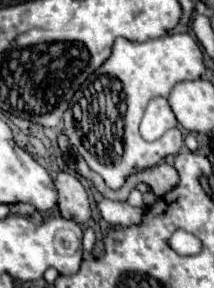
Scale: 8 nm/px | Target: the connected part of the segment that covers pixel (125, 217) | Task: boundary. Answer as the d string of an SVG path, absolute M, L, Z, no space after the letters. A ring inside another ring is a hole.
M102 198L98 206L100 206L102 218L112 226L130 226L140 222L140 210L130 206L128 202L112 202L108 198Z

